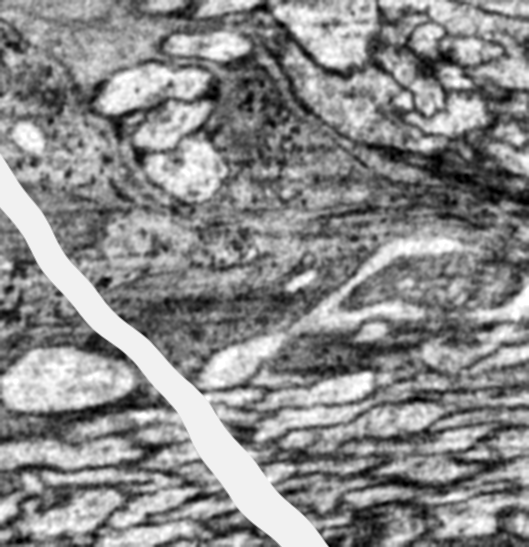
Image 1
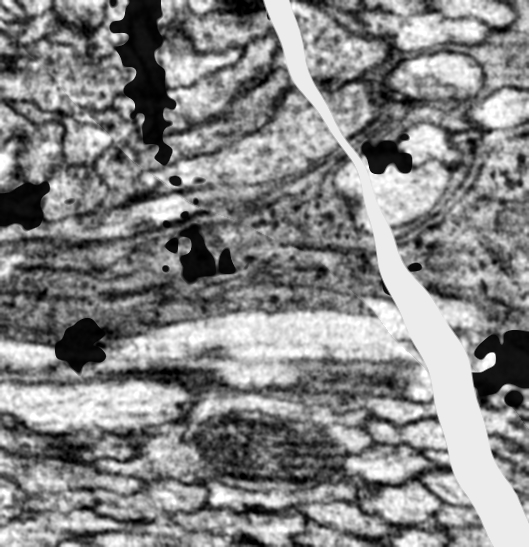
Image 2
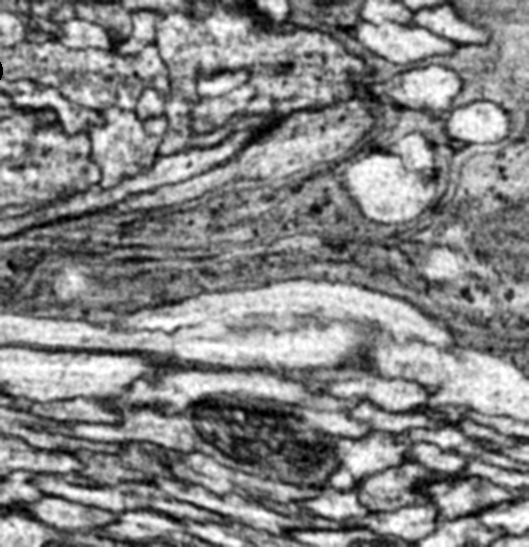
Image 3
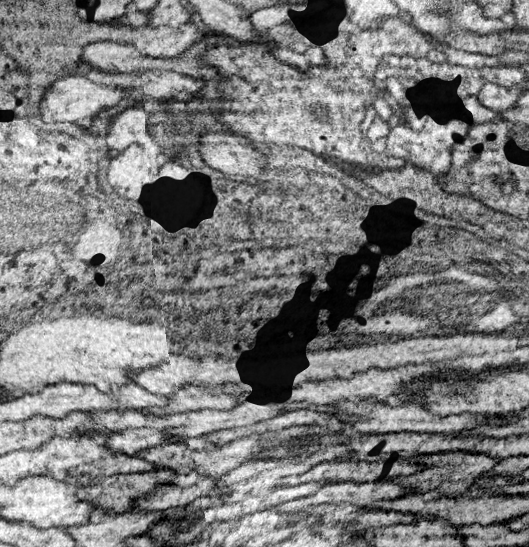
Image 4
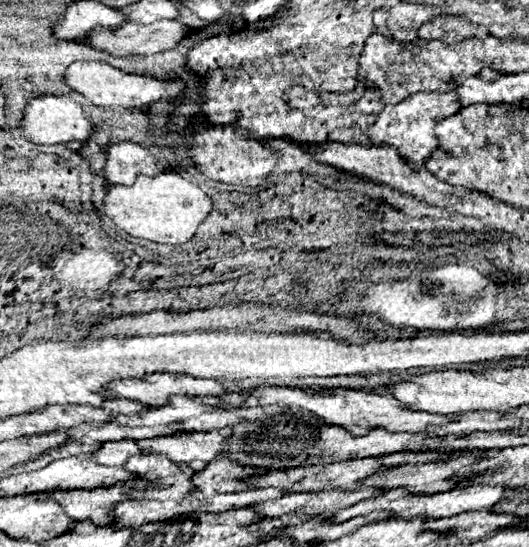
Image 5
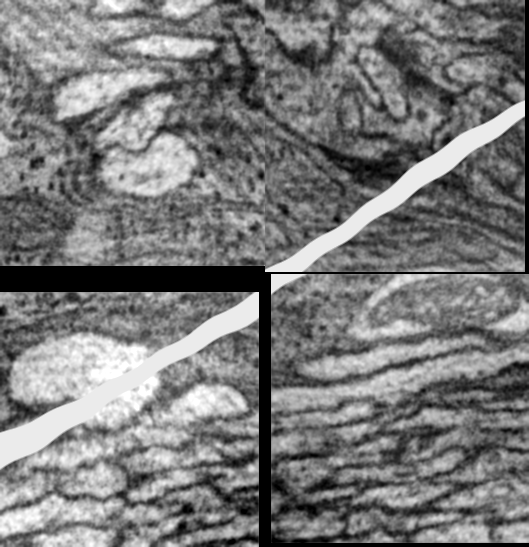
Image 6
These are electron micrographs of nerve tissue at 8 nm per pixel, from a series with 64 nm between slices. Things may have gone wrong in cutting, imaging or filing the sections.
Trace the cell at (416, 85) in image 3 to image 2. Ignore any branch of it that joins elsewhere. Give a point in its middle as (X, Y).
(445, 76)

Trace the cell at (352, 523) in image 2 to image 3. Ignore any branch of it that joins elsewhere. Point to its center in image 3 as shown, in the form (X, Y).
(334, 505)

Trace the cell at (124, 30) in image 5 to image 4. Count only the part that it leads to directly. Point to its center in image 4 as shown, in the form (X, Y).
(166, 41)

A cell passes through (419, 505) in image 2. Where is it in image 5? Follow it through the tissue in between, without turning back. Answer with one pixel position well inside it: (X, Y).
(174, 480)

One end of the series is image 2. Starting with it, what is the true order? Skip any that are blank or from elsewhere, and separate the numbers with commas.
2, 3, 5, 4, 6, 1

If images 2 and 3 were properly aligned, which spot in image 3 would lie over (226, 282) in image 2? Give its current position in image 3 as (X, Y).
(220, 263)

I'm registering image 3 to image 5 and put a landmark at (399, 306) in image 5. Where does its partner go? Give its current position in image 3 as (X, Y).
(122, 295)

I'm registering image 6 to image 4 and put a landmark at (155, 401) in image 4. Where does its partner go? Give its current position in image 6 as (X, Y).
(159, 440)

